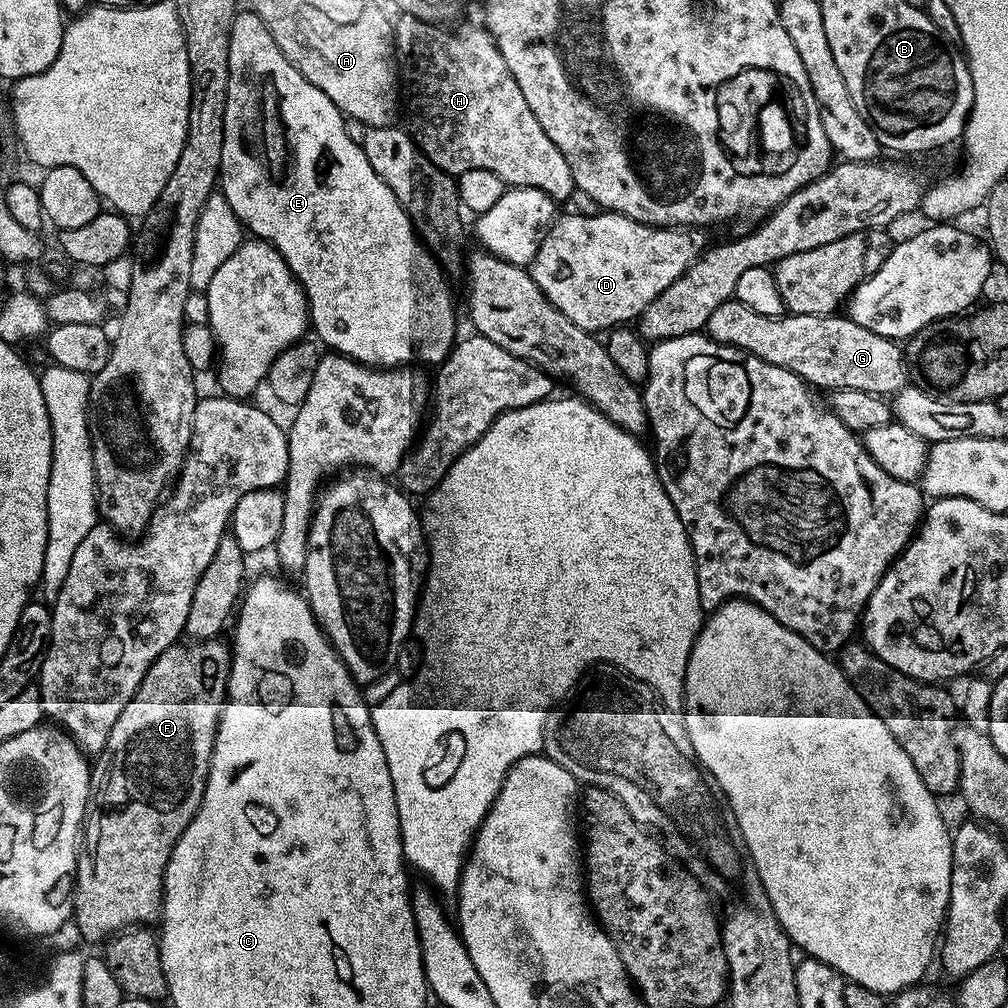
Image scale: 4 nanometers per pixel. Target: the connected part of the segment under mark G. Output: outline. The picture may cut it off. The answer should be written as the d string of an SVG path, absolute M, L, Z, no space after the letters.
M733 298L722 302L722 306L710 314L706 332L720 344L741 348L743 352L798 374L817 390L866 390L888 398L901 392L910 380L905 349L895 340L874 334L874 330L866 326L858 326L847 314L767 316Z

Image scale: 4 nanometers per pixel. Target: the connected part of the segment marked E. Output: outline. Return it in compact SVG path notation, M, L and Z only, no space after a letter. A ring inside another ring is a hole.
M254 14L241 15L239 26L230 30L230 86L226 98L226 118L224 119L224 137L222 138L222 162L220 163L220 178L218 188L230 202L230 210L240 219L241 225L248 228L257 240L265 240L272 244L282 254L286 266L294 274L294 278L302 286L305 298L308 299L308 318L311 331L316 331L315 339L325 349L348 356L359 364L367 364L369 368L398 368L401 366L438 366L458 339L456 333L456 308L452 305L452 292L448 289L446 273L439 260L424 247L414 226L402 210L398 198L394 198L394 190L374 174L374 166L366 158L363 147L354 144L347 133L348 124L343 112L339 112L303 74L278 50L278 42L270 38L270 30L264 28L264 23Z

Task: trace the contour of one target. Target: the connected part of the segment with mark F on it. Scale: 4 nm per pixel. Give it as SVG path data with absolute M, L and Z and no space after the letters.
M215 638L195 642L177 642L171 648L167 648L146 670L146 678L142 678L134 698L130 698L130 702L126 702L126 710L122 710L122 714L118 714L118 722L114 722L114 730L110 730L110 734L106 738L106 746L100 751L100 755L95 757L94 763L91 765L92 781L88 795L88 809L84 811L82 847L78 852L74 877L74 924L76 920L81 934L88 940L107 941L108 937L116 935L117 932L123 932L125 928L151 925L161 915L164 907L166 866L170 862L170 854L174 850L178 838L182 838L186 826L190 826L204 797L208 767L216 741L216 728L220 724L224 702L228 699L228 675L232 665L232 653L229 645L225 641L223 644L221 640Z

